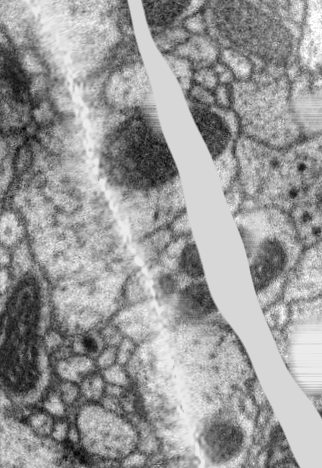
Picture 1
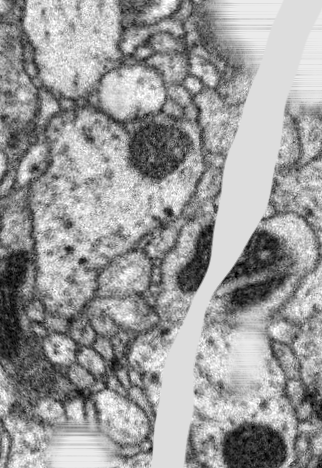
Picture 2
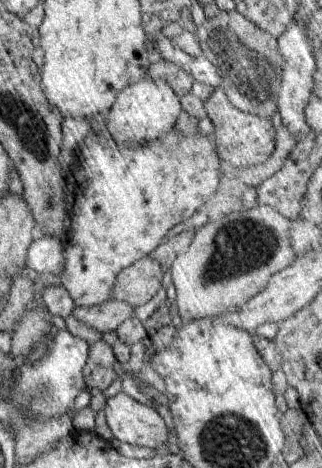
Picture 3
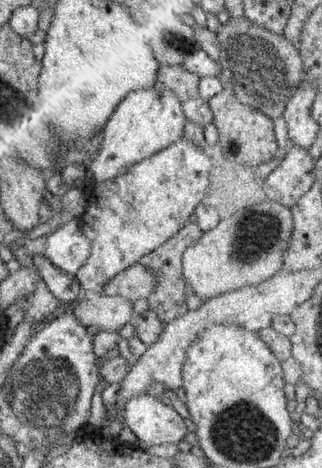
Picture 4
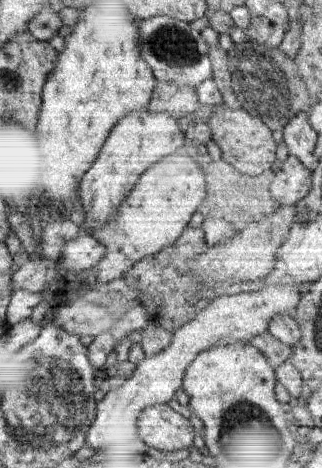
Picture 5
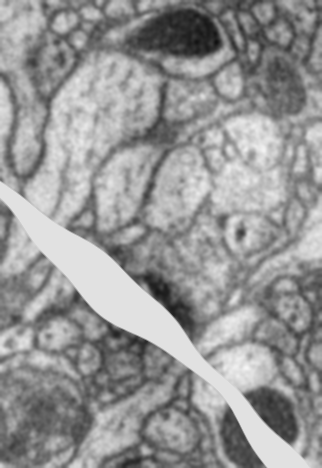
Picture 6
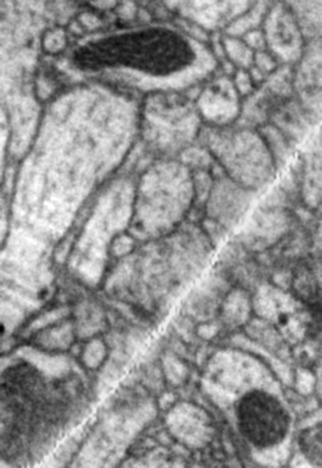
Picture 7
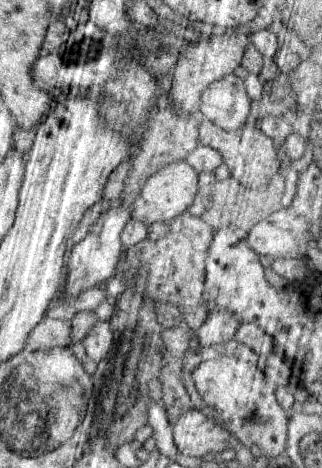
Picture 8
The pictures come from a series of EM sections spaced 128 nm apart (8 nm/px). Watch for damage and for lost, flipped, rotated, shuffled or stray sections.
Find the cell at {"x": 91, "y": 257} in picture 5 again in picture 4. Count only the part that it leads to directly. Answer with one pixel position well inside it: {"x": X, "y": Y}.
{"x": 69, "y": 248}

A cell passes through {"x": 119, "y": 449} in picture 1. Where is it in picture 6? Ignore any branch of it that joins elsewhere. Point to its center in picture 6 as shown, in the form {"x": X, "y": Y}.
{"x": 171, "y": 429}

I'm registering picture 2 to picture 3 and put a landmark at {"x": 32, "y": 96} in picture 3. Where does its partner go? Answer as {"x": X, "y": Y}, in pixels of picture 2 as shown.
{"x": 17, "y": 93}

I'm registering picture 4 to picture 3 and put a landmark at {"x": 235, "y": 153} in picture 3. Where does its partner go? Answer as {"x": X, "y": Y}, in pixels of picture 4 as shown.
{"x": 240, "y": 147}

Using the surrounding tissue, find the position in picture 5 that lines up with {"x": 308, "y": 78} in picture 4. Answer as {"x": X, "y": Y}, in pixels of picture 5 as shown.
{"x": 303, "y": 84}

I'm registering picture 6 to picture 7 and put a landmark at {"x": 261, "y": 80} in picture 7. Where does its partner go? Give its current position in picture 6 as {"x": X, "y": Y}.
{"x": 277, "y": 65}

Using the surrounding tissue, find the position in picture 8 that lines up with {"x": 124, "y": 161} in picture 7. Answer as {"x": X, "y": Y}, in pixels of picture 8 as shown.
{"x": 130, "y": 155}

